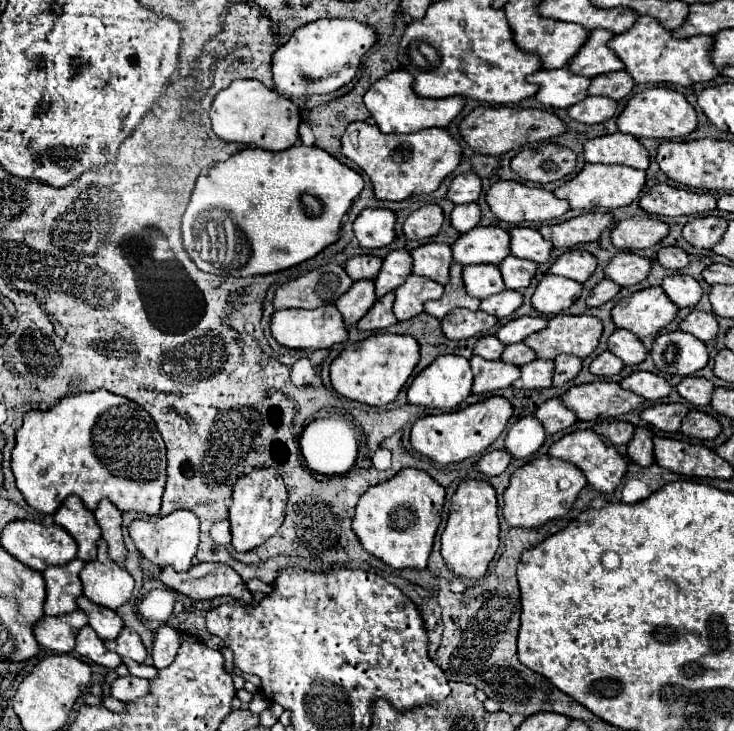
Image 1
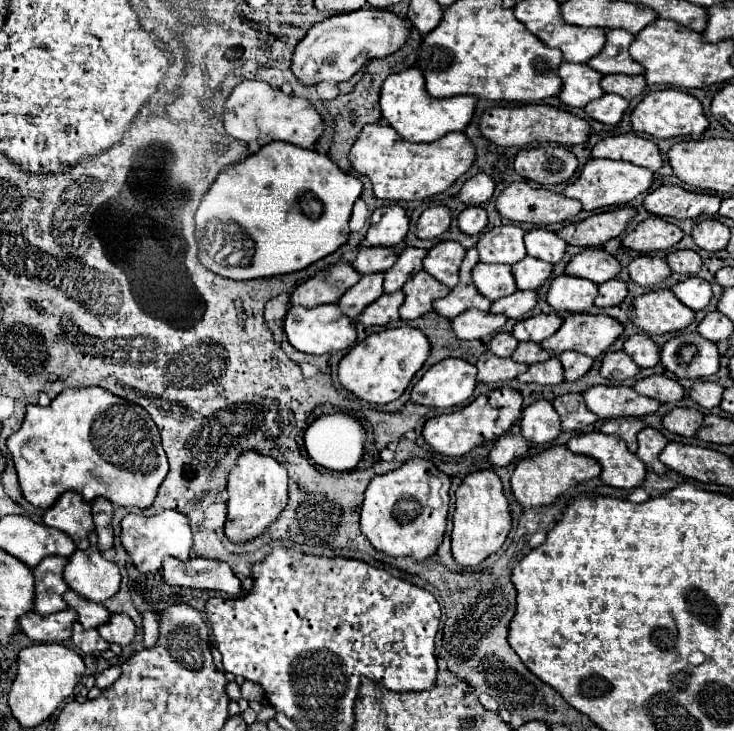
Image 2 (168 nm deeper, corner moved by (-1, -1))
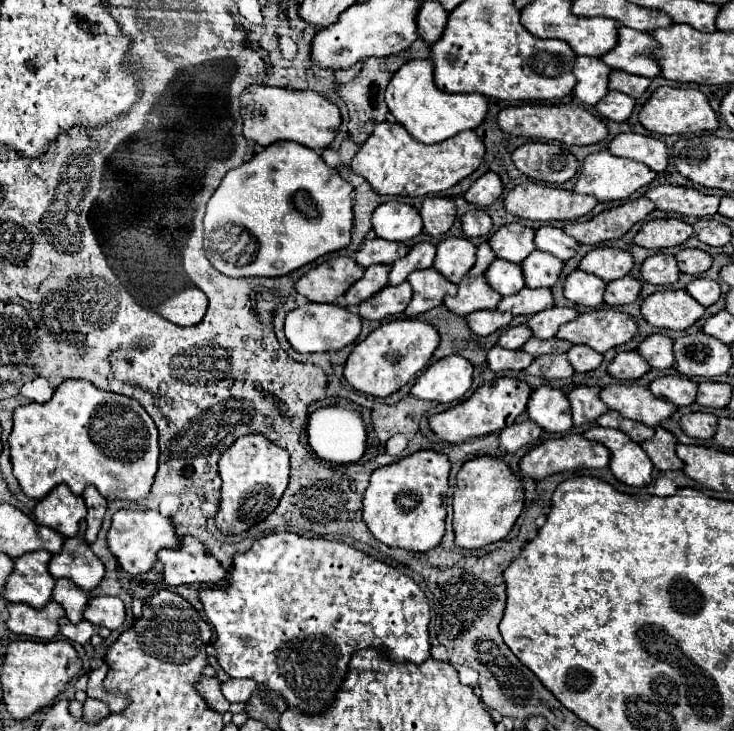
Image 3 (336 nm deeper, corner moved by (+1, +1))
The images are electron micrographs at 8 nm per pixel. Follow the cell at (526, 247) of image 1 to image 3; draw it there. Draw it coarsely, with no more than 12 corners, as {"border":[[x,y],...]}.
{"border":[[541,227],[537,249],[561,261],[571,259],[579,243],[563,229]]}

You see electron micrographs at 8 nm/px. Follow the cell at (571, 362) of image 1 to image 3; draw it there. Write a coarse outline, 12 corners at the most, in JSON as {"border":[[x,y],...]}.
{"border":[[575,345],[567,353],[577,373],[593,371],[603,355],[587,345]]}

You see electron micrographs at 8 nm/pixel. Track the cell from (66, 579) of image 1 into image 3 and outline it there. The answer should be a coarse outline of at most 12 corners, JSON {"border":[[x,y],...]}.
{"border":[[43,549],[17,557],[1,595],[41,609],[55,579]]}

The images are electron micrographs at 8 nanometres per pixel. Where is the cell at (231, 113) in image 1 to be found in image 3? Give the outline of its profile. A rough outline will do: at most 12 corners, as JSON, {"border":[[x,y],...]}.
{"border":[[243,91],[245,139],[321,151],[341,127],[315,91]]}

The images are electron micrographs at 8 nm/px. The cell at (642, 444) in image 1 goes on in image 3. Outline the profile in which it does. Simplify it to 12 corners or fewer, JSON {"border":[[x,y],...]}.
{"border":[[663,427],[641,443],[661,471],[683,469],[677,439]]}

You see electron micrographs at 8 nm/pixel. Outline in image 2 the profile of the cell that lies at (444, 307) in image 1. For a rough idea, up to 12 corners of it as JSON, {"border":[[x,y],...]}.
{"border":[[477,249],[467,251],[459,285],[433,301],[435,313],[453,319],[467,309],[489,311],[491,301],[471,281]]}

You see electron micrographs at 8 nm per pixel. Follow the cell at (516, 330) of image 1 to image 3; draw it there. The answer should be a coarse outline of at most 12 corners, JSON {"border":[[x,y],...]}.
{"border":[[551,307],[531,315],[535,337],[551,339],[563,323],[579,317],[573,307]]}

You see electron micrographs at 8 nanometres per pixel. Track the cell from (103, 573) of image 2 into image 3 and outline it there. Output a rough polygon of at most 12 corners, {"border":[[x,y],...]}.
{"border":[[67,537],[49,573],[91,591],[105,565],[83,537]]}

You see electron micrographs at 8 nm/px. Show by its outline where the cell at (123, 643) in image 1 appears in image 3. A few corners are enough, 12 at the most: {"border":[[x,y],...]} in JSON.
{"border":[[91,597],[83,617],[117,629],[125,621],[119,597]]}

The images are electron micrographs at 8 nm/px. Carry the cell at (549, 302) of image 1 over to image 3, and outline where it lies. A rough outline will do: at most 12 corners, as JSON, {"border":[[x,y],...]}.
{"border":[[575,269],[565,297],[583,307],[603,303],[607,283]]}

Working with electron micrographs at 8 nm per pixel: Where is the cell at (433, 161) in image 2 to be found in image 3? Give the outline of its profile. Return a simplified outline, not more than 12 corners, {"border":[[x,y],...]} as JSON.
{"border":[[377,123],[351,161],[379,195],[441,193],[471,175],[485,145],[439,145]]}

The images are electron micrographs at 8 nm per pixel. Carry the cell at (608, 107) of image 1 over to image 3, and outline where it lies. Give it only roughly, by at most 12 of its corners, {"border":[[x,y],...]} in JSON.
{"border":[[609,91],[597,103],[599,115],[627,121],[635,99]]}

